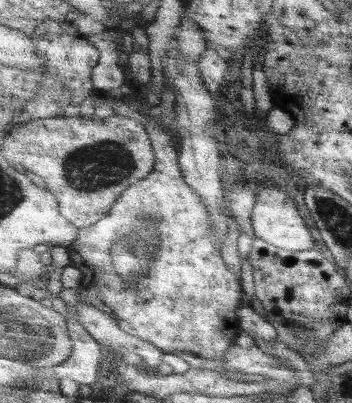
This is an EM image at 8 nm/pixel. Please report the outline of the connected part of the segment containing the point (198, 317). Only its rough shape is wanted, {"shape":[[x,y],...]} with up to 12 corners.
{"shape":[[151,117],[154,169],[68,248],[73,352],[98,382],[80,304],[165,354],[221,365],[242,279]]}

